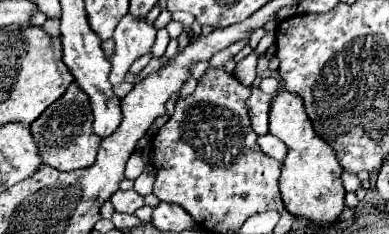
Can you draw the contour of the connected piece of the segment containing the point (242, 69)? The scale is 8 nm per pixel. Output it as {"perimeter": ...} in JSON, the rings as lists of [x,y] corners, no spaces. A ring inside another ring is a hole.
{"perimeter":[[[249,54],[246,58],[240,61],[235,69],[234,69],[234,76],[242,75],[240,81],[244,83],[251,84],[254,77],[257,76],[256,68],[257,68],[257,54]]]}

